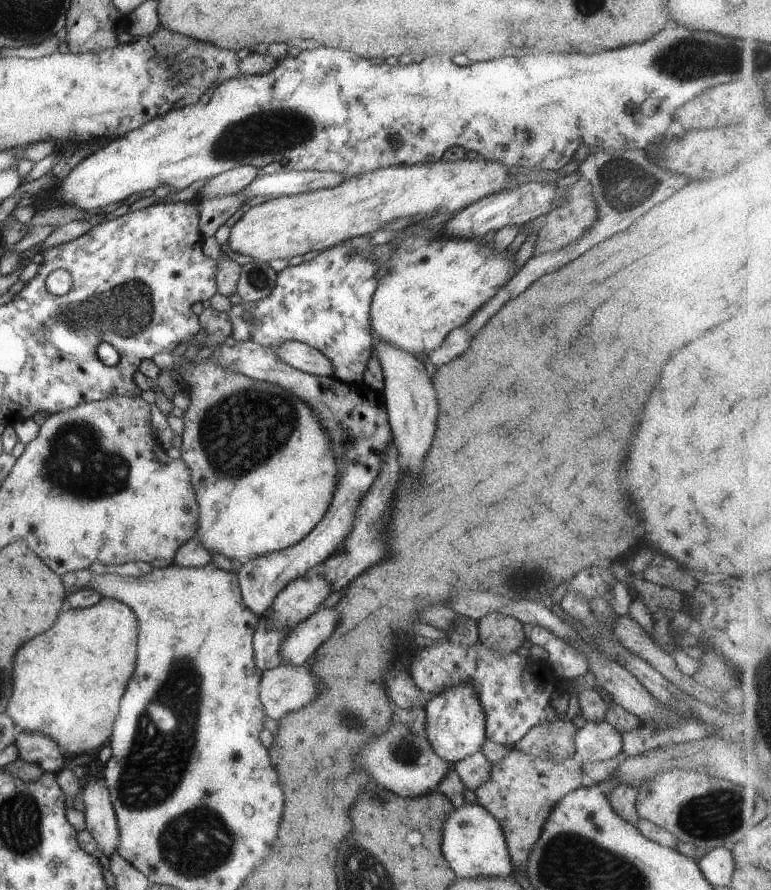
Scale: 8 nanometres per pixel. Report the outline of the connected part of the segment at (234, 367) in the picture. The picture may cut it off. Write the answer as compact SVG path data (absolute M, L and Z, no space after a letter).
M238 341L234 346L218 345L211 352L211 358L225 369L243 374L257 381L269 382L284 387L300 400L312 404L314 412L320 416L324 428L328 430L333 451L339 466L339 482L331 507L324 518L300 542L291 547L250 557L237 573L244 604L257 614L264 616L276 595L304 573L316 569L327 556L334 554L348 536L356 506L368 492L380 470L380 454L392 438L391 426L387 417L383 393L373 391L366 385L341 383L336 377L314 376L282 362L272 347L263 347L252 341Z

